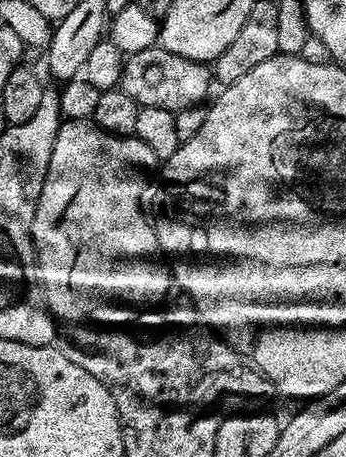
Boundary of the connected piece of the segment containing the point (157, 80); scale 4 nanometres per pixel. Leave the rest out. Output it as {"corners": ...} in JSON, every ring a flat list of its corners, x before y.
{"corners":[[156,47,132,53,124,60,119,85,125,95,133,95,140,107,165,107,175,114,178,109,201,105,208,100,213,73,202,61,185,59,181,55,173,55,173,51]]}

